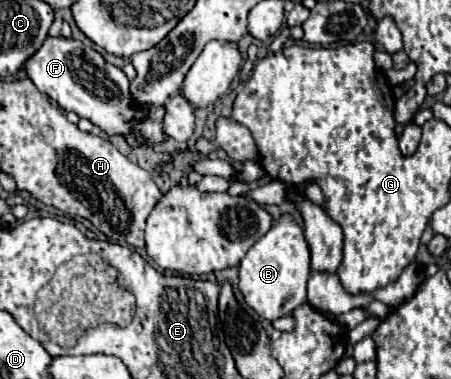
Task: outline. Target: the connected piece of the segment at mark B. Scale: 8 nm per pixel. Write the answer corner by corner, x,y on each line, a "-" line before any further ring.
282,215
280,221
244,255
238,265
238,289
244,301
264,319
274,321
286,317
306,301
306,283
310,277
310,249
304,239
302,227
290,217

